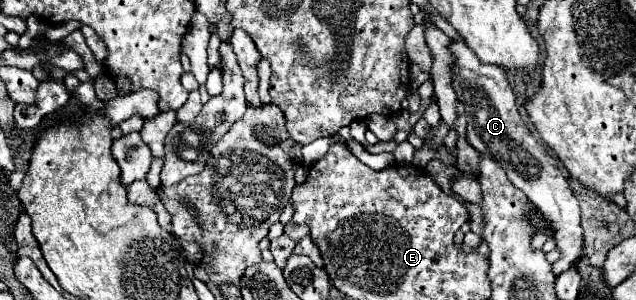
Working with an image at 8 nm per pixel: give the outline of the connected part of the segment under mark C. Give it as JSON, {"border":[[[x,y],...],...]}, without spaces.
{"border":[[[453,41],[451,51],[457,57],[457,73],[453,77],[453,89],[459,97],[459,101],[463,101],[465,105],[465,117],[467,117],[467,139],[469,143],[479,151],[479,153],[491,153],[491,157],[497,159],[497,163],[505,169],[507,177],[511,179],[511,183],[521,189],[529,201],[543,213],[543,219],[549,223],[551,231],[553,231],[553,239],[557,249],[561,249],[561,259],[557,263],[553,263],[553,273],[561,275],[567,269],[577,267],[577,261],[583,257],[583,229],[581,229],[581,215],[579,215],[579,201],[575,199],[569,181],[561,175],[557,161],[537,143],[537,139],[531,135],[531,131],[527,129],[527,125],[523,123],[519,111],[517,111],[517,103],[515,103],[515,95],[511,91],[511,85],[507,81],[507,75],[501,67],[497,65],[487,65],[481,63],[479,57],[475,57],[475,53],[471,53],[471,49],[465,45],[465,41]]]}

